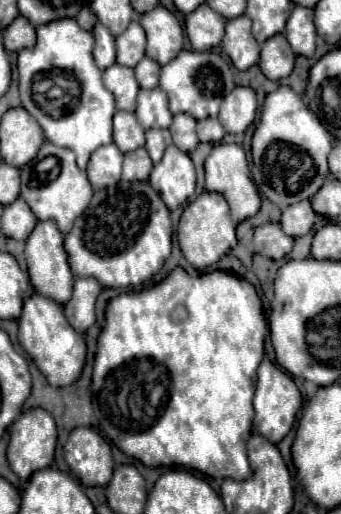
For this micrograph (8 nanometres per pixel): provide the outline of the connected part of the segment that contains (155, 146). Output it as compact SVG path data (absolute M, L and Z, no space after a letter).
M151 129L151 131L145 131L145 137L147 137L145 149L149 151L153 163L157 163L163 157L165 147L169 145L169 135L163 129Z

